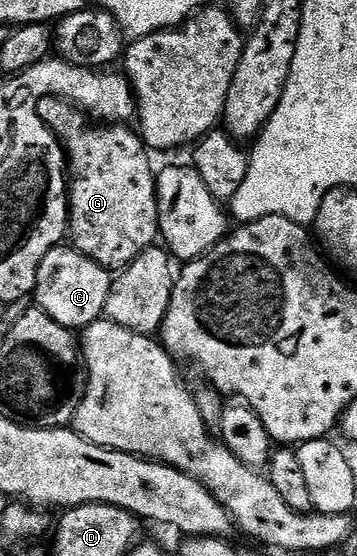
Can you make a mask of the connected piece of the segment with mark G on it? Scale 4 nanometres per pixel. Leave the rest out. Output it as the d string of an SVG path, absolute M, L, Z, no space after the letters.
M41 96L36 113L42 118L56 139L64 146L66 171L70 177L68 186L68 236L71 247L86 254L109 270L123 270L134 263L147 248L153 247L160 236L158 202L156 201L156 177L148 161L149 149L135 131L128 126L96 126L88 128L89 117L75 104L58 96Z

